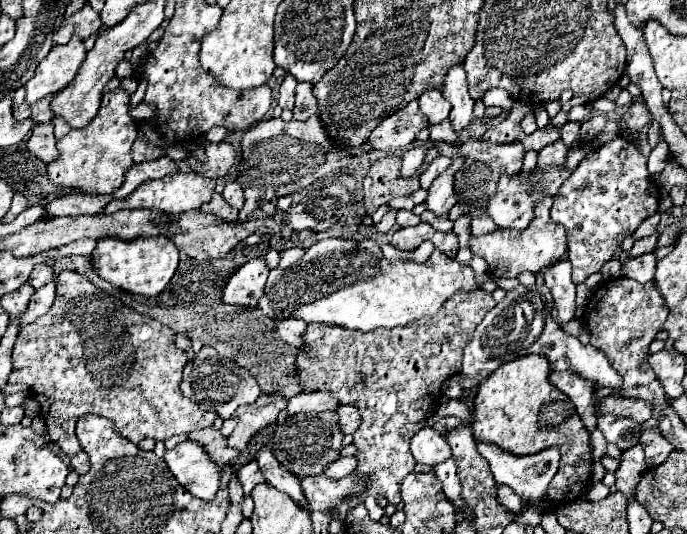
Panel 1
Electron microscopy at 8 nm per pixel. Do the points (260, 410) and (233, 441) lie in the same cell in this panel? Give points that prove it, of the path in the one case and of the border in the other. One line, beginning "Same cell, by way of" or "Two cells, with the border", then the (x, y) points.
Same cell, by way of (249, 428)

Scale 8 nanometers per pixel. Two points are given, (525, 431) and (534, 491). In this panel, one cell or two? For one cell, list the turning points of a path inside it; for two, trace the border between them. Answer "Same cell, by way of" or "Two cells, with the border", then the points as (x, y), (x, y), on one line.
Two cells, with the border (500, 448), (514, 456), (532, 456), (532, 454), (538, 454), (538, 452), (543, 452), (548, 448), (556, 447)

